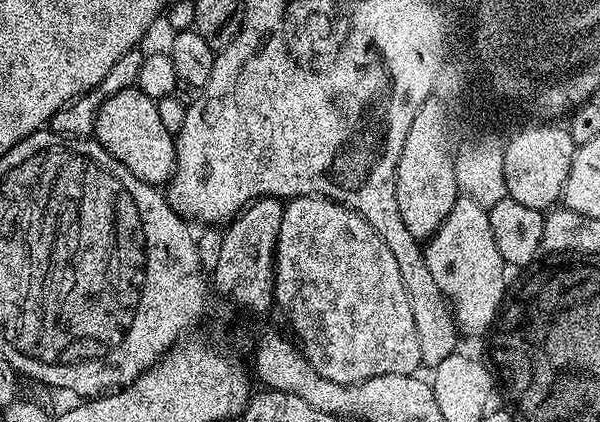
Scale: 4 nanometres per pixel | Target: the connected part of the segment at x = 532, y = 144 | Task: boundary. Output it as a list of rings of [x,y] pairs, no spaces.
[[[564,126],[525,127],[508,136],[503,157],[503,177],[508,198],[519,201],[519,205],[552,208],[562,198],[574,150],[573,138]]]

